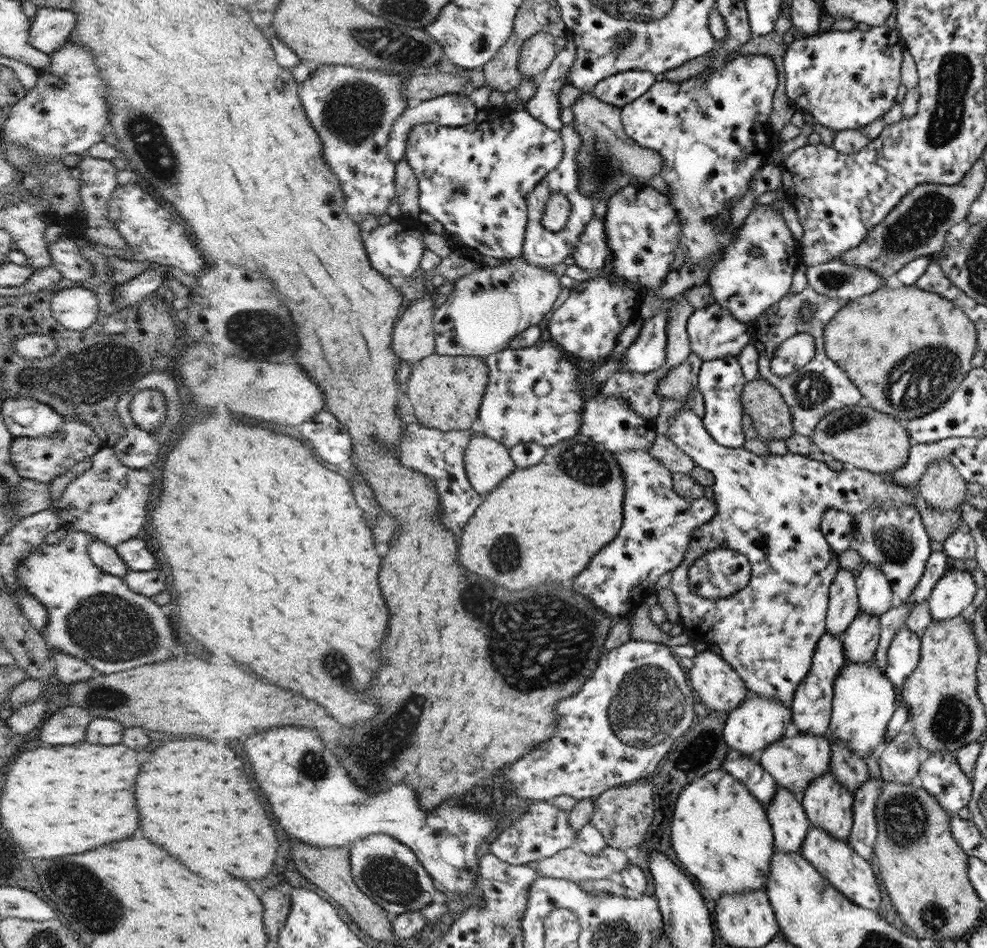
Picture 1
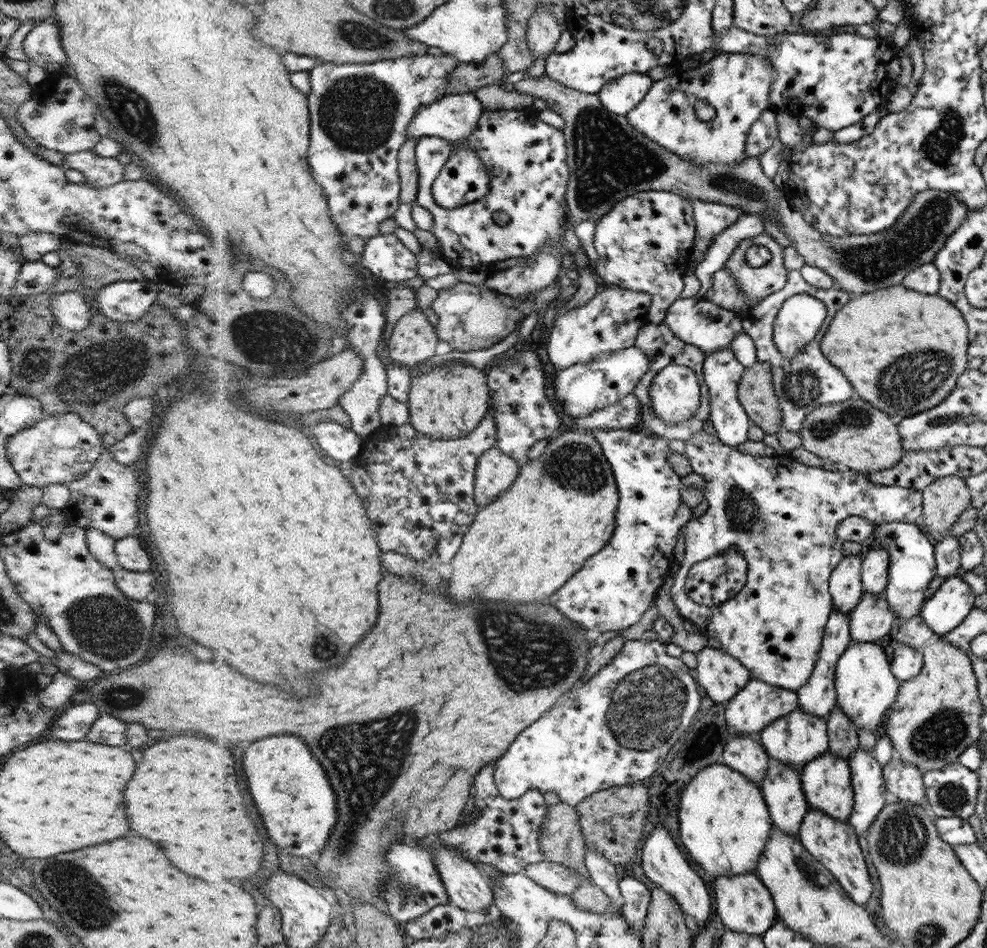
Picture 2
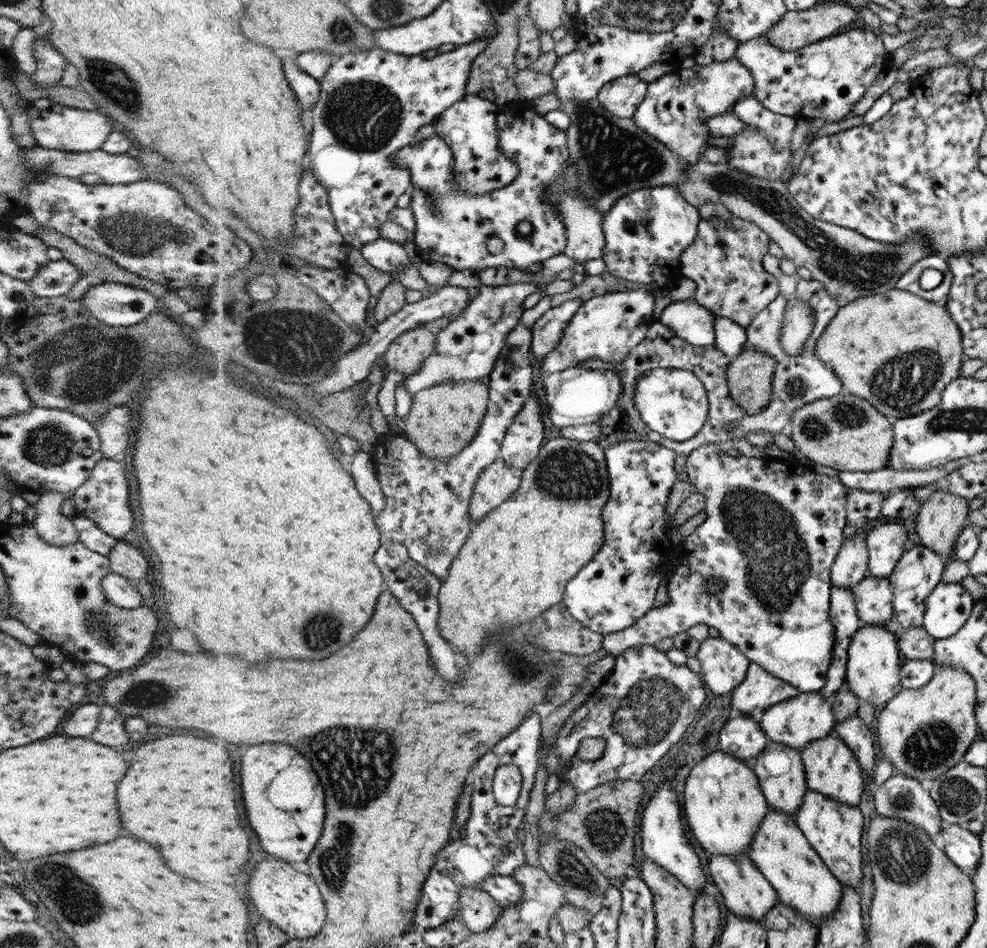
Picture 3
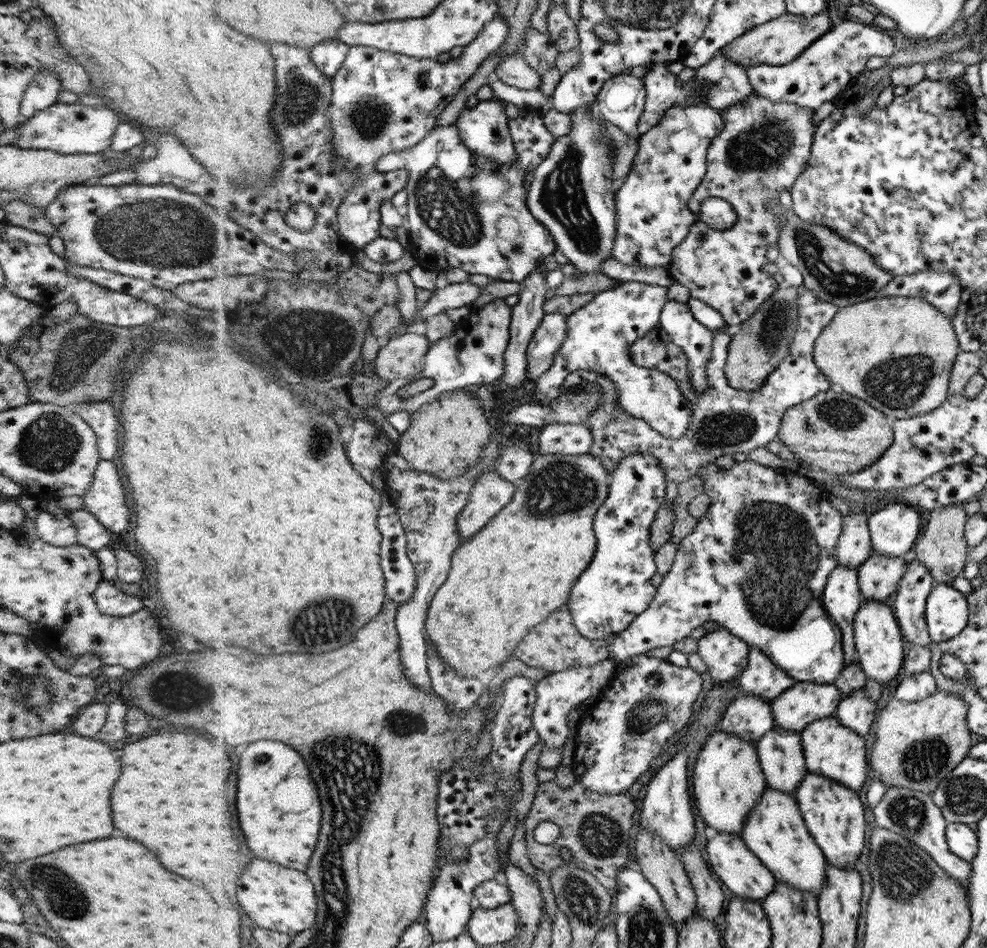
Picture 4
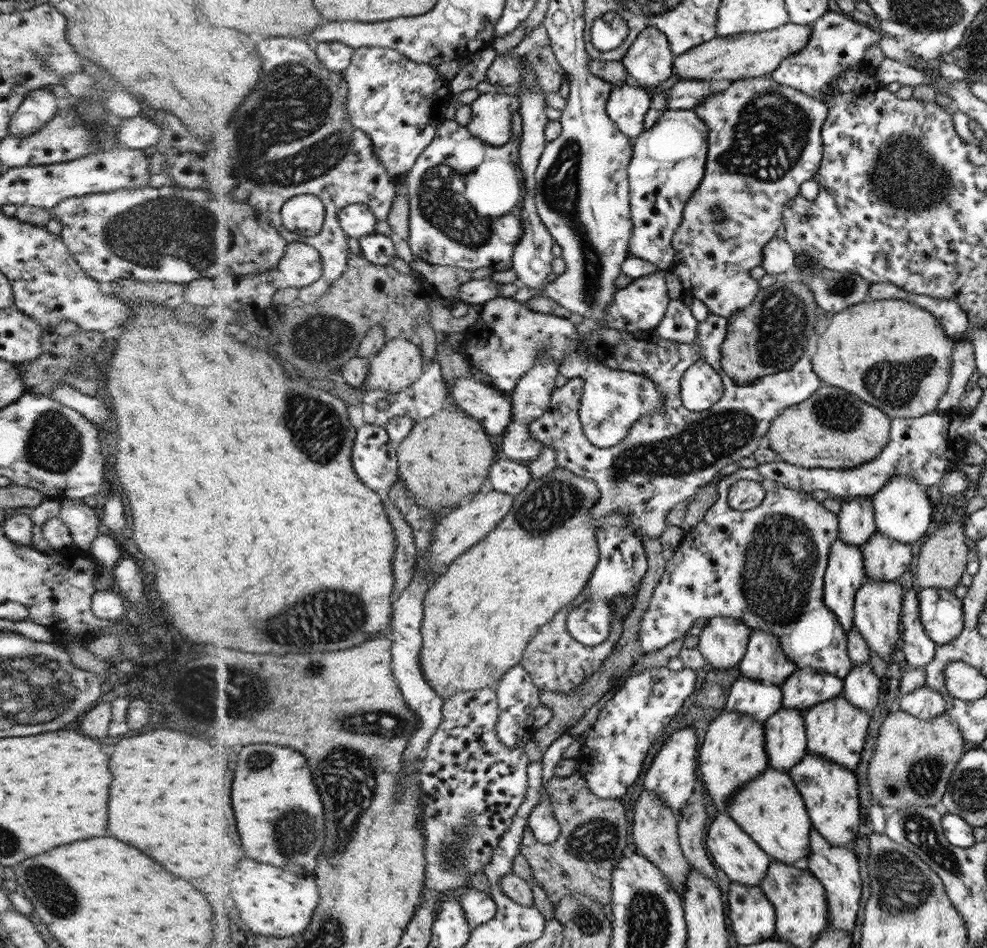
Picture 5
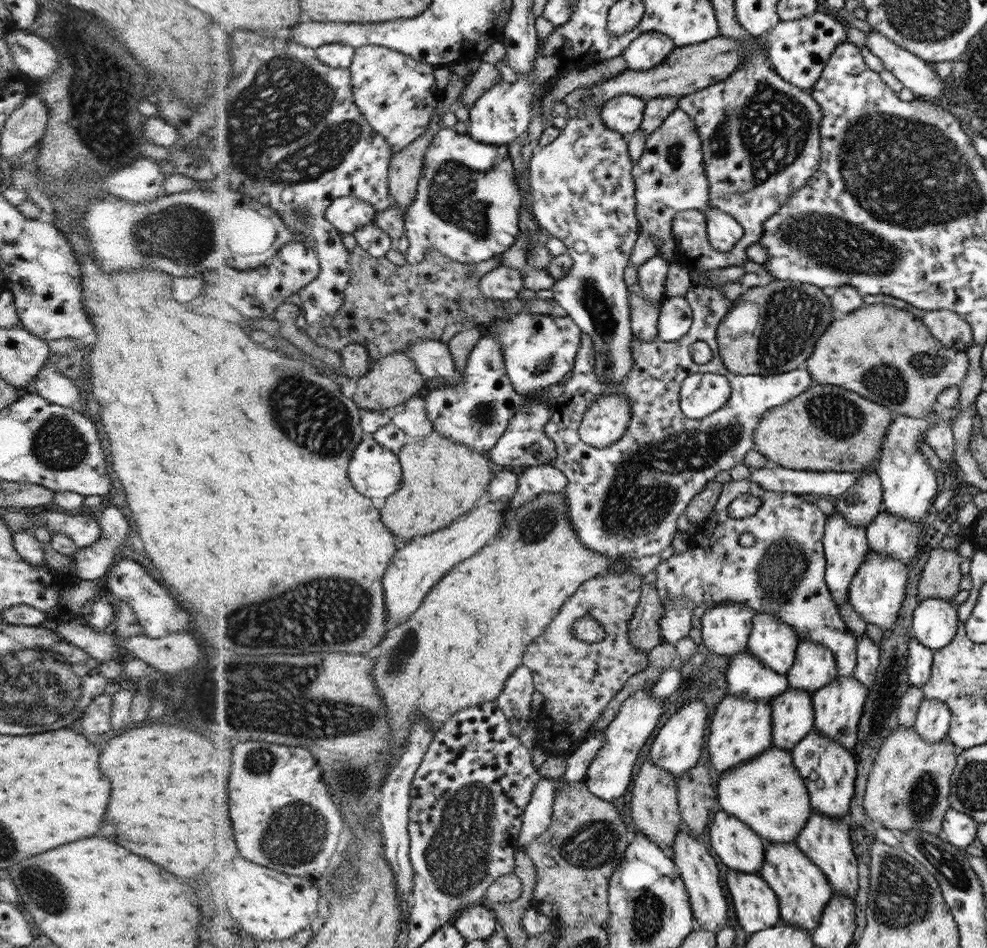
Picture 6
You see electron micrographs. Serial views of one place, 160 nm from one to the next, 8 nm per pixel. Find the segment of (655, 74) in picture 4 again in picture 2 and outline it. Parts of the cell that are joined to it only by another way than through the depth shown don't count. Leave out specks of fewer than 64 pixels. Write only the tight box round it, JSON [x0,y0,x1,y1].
[627,52,774,167]

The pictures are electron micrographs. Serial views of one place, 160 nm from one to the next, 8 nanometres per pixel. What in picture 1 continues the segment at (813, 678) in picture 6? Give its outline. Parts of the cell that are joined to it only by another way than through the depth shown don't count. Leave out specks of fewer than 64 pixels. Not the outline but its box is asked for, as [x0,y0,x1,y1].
[757,729,830,796]

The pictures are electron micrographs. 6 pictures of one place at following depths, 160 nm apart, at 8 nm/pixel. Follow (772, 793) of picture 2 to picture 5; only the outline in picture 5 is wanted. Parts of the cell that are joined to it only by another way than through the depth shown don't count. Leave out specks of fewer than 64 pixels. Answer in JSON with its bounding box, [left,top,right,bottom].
[763,706,808,772]

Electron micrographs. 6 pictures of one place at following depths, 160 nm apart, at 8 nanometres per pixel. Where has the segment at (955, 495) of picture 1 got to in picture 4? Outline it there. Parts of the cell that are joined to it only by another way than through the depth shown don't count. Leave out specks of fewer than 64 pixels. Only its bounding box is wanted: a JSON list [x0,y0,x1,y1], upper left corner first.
[914,504,970,583]

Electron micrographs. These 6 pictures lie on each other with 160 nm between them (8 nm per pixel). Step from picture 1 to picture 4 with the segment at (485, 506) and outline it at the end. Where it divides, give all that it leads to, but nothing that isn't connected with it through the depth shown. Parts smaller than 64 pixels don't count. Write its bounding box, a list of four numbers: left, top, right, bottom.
[427,452,609,766]

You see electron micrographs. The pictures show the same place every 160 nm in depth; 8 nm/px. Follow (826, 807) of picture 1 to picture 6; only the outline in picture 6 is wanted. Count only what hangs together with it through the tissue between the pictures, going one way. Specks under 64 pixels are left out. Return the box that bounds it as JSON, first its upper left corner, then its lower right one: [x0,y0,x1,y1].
[812,676,868,752]

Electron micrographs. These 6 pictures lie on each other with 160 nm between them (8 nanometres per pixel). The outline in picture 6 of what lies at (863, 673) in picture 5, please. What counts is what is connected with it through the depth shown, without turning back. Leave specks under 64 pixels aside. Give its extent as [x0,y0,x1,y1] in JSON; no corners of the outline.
[851,634,881,690]

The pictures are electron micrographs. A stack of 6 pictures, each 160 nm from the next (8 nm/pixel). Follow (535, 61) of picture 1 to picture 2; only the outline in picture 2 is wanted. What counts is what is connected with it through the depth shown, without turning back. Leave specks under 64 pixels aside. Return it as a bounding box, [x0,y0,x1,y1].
[527,7,562,58]

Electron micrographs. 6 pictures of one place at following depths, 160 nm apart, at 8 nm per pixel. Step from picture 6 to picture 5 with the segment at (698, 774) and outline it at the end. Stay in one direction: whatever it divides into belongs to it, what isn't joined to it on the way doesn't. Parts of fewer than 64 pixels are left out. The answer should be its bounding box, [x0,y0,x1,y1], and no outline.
[680,784,716,879]

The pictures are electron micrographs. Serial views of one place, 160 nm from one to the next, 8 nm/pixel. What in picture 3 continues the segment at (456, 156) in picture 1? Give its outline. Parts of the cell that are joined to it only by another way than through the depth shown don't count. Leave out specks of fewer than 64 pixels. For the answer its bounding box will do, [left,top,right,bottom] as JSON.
[395,99,570,273]

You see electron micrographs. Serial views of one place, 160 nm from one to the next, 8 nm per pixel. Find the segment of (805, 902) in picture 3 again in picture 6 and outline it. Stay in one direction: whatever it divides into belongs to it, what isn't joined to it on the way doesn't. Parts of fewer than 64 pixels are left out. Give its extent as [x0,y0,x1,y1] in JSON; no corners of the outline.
[717,745,814,843]

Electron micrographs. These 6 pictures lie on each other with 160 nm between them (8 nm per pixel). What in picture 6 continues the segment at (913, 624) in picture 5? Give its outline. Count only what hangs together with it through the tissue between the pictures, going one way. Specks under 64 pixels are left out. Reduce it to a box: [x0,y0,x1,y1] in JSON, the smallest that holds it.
[907,638,934,687]

